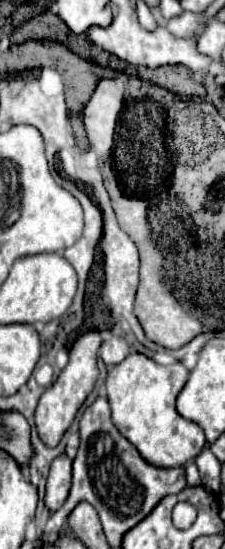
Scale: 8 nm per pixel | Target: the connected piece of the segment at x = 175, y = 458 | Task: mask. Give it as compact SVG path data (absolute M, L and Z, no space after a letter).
M142 352L128 354L120 364L112 366L106 378L108 402L112 406L112 422L128 438L144 460L154 466L182 466L204 448L204 432L196 422L182 418L176 410L176 396L188 380L182 362L162 366Z

